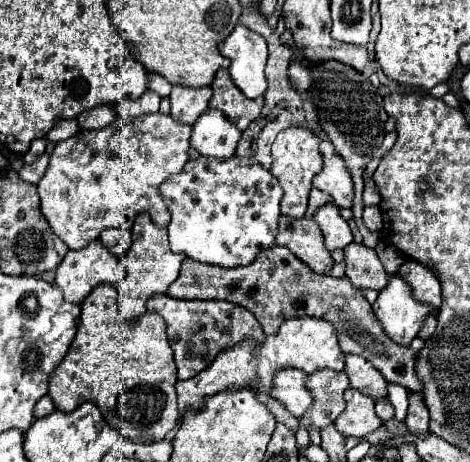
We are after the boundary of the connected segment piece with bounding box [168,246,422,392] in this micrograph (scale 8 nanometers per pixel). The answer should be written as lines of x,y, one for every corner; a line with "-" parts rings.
272,246
258,254
250,266
210,266
184,258
178,280
170,286
168,296
180,300
228,300
248,308
262,324
264,334
274,334
278,326
288,318
316,316
326,318
338,330
338,344
342,352
358,354
372,362
376,370
384,374
388,382
402,384
406,390
422,392
422,384
414,376
414,356
410,348
396,346
378,324
370,302
360,294
352,282
344,278
332,278
326,274
314,274
310,266
298,260
286,246

